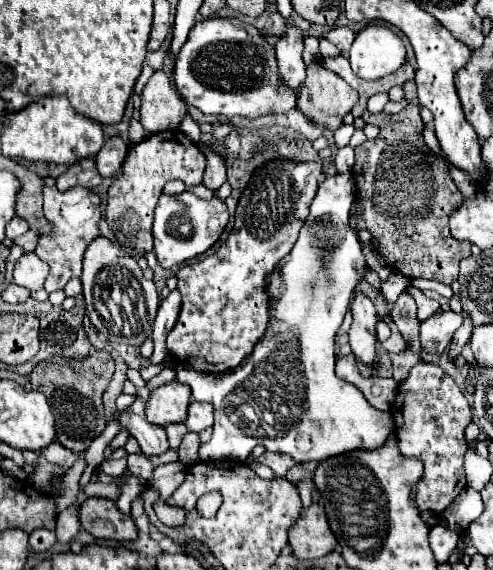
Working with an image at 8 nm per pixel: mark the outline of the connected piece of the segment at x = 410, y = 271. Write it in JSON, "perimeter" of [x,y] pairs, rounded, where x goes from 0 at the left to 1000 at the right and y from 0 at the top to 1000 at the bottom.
{"perimeter":[[[826,184],[805,202],[748,202],[748,216],[773,223],[773,233],[757,247],[740,247],[720,261],[720,289],[712,307],[724,325],[724,356],[736,360],[736,374],[724,384],[728,398],[748,402],[753,430],[785,461],[809,461],[793,468],[830,489],[882,489],[915,500],[931,482],[931,458],[955,447],[955,426],[939,426],[911,409],[911,377],[931,367],[939,346],[911,307],[911,289],[895,272],[882,272],[858,247],[858,212],[850,205],[846,184]]]}

